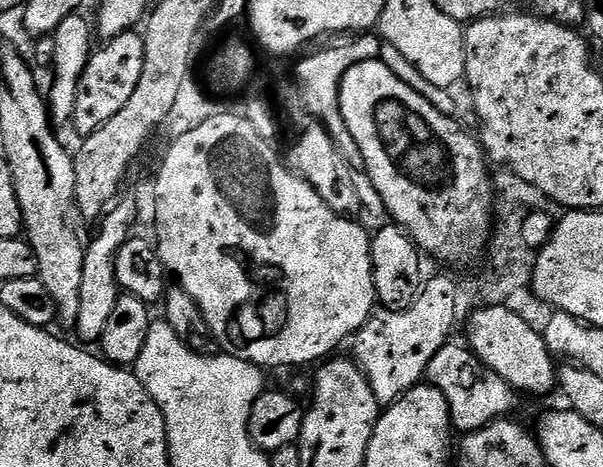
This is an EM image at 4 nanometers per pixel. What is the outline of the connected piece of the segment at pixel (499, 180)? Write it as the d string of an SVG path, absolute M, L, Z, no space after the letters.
M502 169L499 170L498 173L499 174L497 176L495 174L492 179L496 220L493 226L493 232L488 239L488 246L490 245L490 263L496 268L484 271L478 277L472 279L466 279L464 281L462 279L457 284L455 293L455 315L457 320L464 321L467 320L474 311L483 306L511 306L523 320L527 321L527 323L533 325L538 323L539 328L544 330L550 323L554 309L549 306L548 303L542 302L532 289L533 273L534 269L537 267L537 257L539 252L526 244L526 241L522 236L522 231L523 221L525 220L527 213L533 210L545 210L549 206L550 201L537 186L531 185L528 181L522 181L520 177L511 171Z

